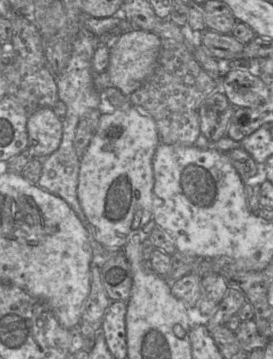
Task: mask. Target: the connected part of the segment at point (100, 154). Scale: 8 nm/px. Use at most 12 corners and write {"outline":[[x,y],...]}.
{"outline":[[100,116],[77,196],[94,238],[122,249],[153,216],[156,123]]}

